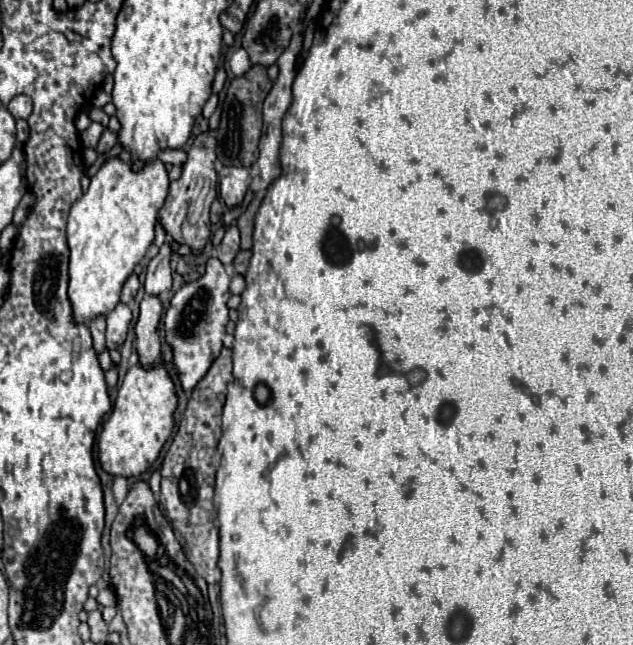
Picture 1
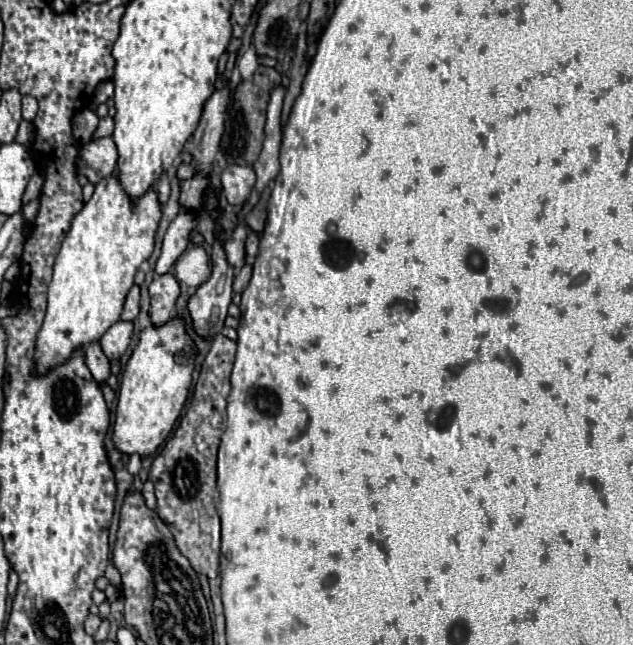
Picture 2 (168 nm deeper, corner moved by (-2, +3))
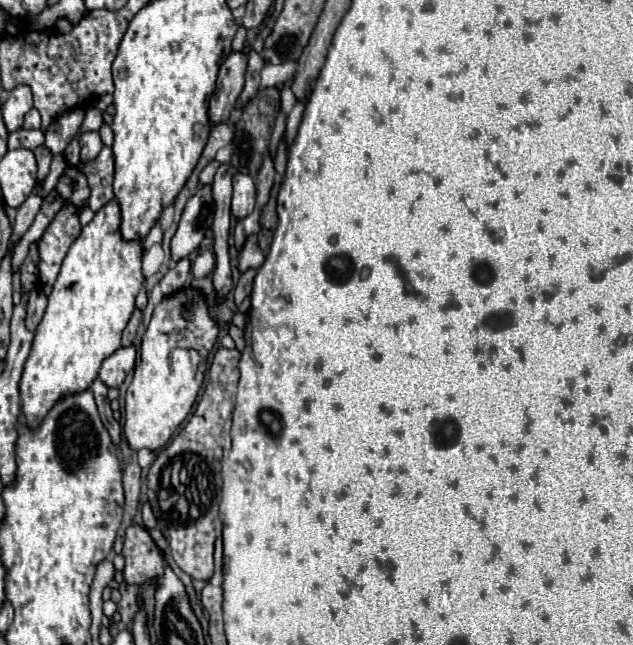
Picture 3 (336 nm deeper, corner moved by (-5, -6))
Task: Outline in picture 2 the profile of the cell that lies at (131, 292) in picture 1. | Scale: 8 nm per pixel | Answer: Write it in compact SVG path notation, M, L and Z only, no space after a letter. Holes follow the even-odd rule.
M134 285L126 297L126 305L124 305L124 313L122 319L124 321L134 321L138 315L138 299L140 299L140 287Z

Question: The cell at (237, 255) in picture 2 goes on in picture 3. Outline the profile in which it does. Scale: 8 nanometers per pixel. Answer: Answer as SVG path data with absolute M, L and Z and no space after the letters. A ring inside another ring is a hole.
M247 236L243 250L239 252L239 272L245 272L249 268L259 268L263 260L265 256L257 246L257 236Z

